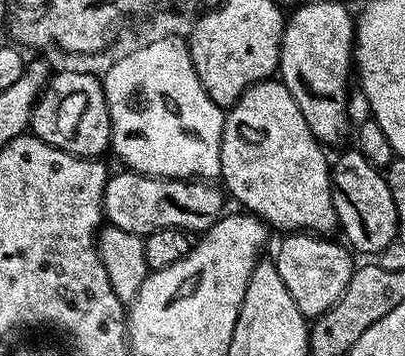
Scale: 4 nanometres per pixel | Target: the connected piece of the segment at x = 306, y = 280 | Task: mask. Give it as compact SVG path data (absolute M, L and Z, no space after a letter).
M291 232L280 238L283 239L273 254L277 273L304 318L320 318L326 310L333 308L333 304L337 304L337 300L341 300L357 269L356 263L351 263L352 251L342 241L326 242L323 239L326 237L315 232Z

